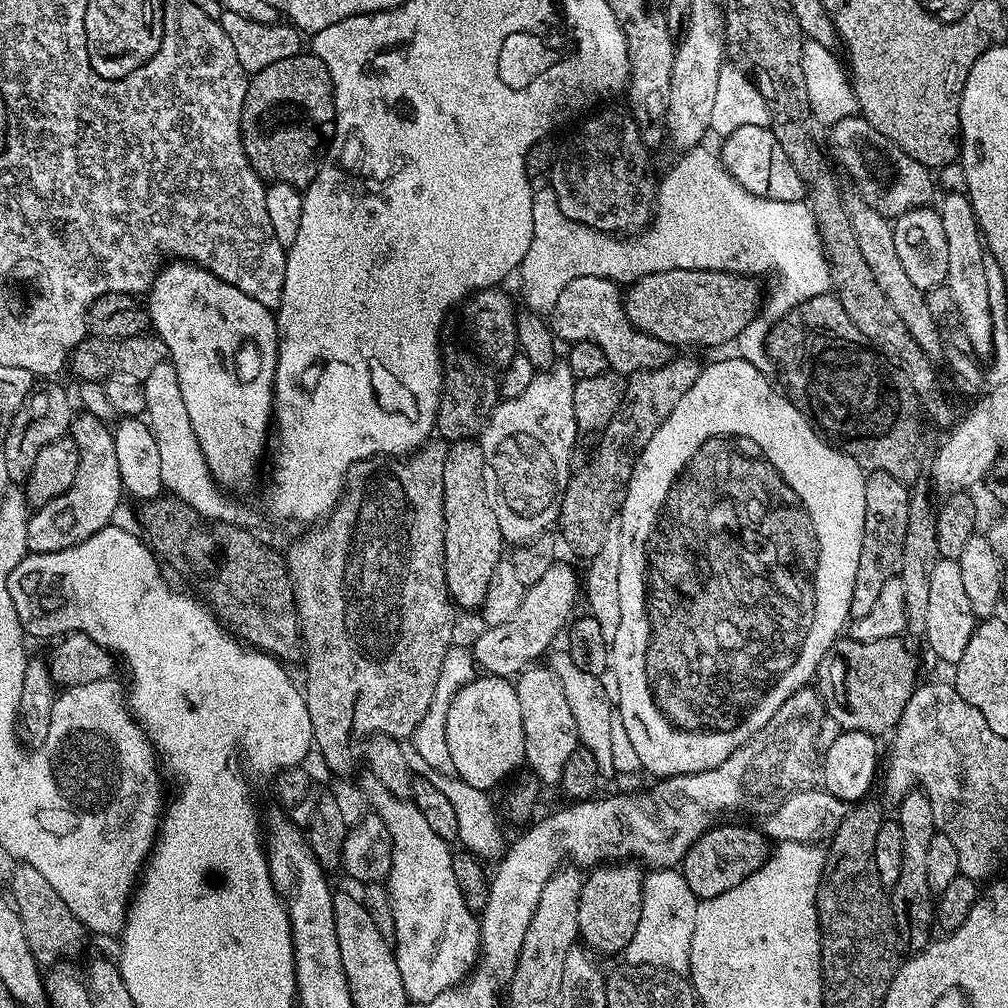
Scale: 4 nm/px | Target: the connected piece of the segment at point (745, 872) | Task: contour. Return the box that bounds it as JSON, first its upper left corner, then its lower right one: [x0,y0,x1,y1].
[682,823,770,901]

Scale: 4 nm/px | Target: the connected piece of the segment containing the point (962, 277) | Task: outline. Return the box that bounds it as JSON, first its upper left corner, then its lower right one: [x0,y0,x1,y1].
[938,191,993,358]

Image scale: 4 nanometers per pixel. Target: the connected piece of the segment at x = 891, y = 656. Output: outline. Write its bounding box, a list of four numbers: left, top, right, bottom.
[814,636,918,738]

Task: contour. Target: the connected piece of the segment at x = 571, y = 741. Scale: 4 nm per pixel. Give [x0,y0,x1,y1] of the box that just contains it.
[515,666,580,785]

